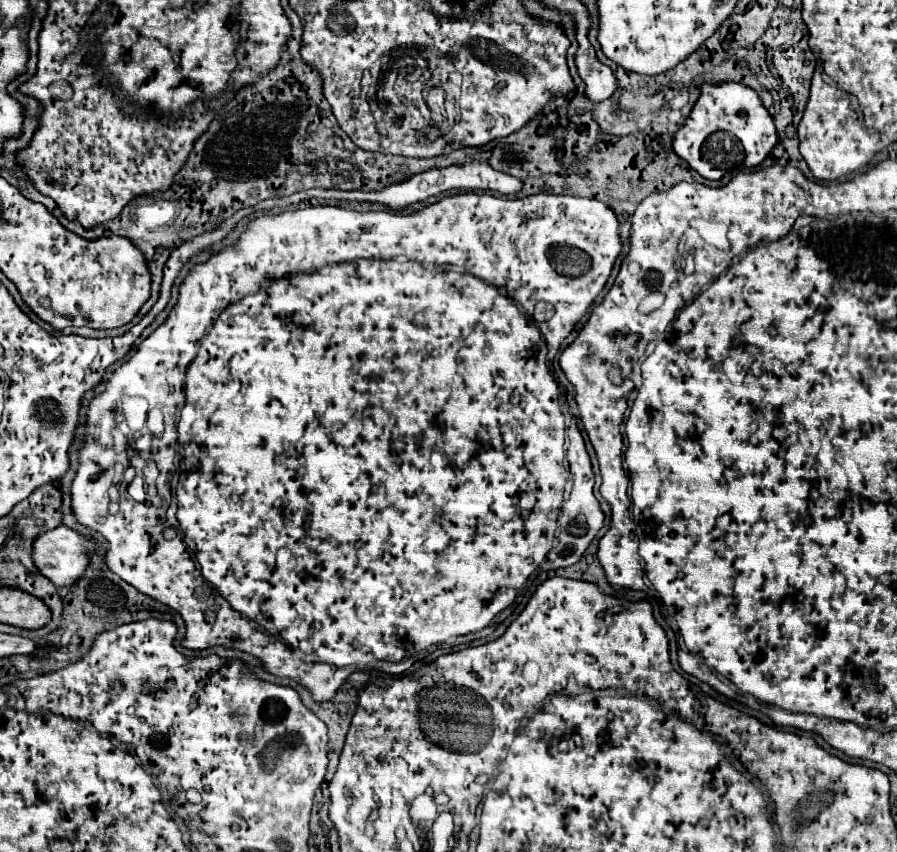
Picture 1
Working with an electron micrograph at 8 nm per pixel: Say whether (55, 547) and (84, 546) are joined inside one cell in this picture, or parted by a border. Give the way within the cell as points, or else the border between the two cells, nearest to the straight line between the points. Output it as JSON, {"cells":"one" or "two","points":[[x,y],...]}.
{"cells":"one","points":[[70,547]]}

